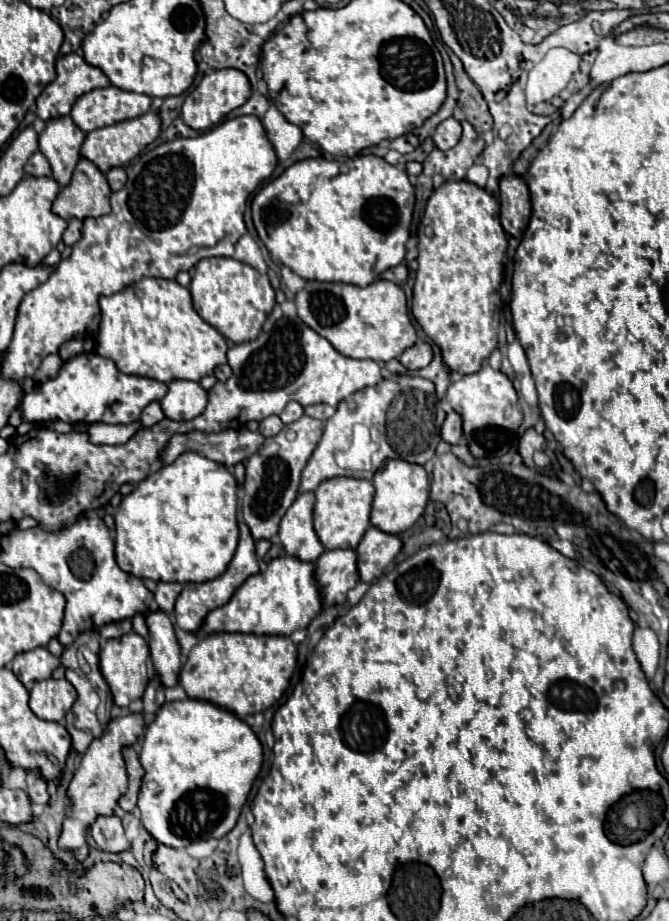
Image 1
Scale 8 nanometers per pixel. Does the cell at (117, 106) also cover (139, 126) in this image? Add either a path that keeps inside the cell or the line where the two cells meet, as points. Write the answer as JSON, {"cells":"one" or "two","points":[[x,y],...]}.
{"cells":"two","points":[[88,133],[94,131],[94,129],[114,125],[114,123],[119,123],[126,119],[140,117],[140,115],[144,115],[144,113],[151,109]]}

